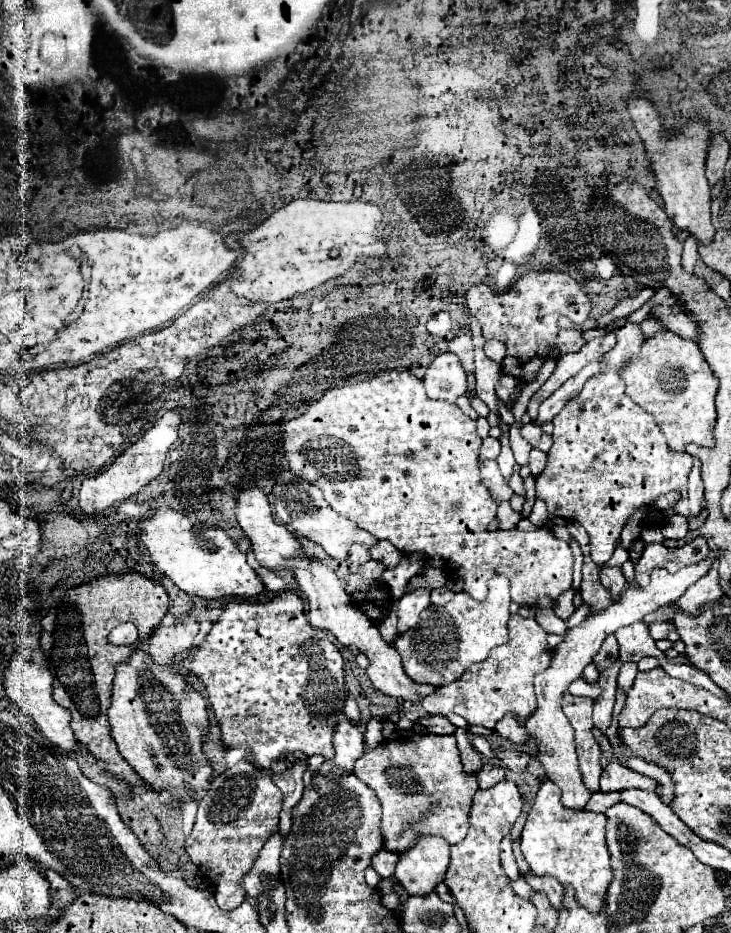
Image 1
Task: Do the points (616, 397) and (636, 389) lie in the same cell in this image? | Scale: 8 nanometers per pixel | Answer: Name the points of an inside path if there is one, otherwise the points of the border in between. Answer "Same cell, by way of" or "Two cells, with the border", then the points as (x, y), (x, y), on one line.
Two cells, with the border (627, 364), (622, 369), (619, 369), (619, 377), (622, 377), (626, 385), (626, 394), (642, 410), (650, 414)

